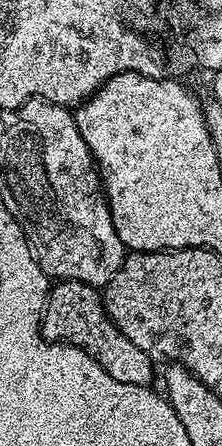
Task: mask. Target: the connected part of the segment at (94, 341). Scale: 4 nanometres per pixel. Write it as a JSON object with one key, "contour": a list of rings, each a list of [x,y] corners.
{"contour":[[[57,281],[48,290],[47,296],[43,301],[43,312],[39,317],[39,328],[41,336],[46,341],[55,341],[67,345],[77,345],[99,367],[111,375],[111,379],[119,379],[119,383],[131,383],[132,385],[152,386],[153,369],[155,363],[105,313],[103,297],[94,286],[78,281]]]}

